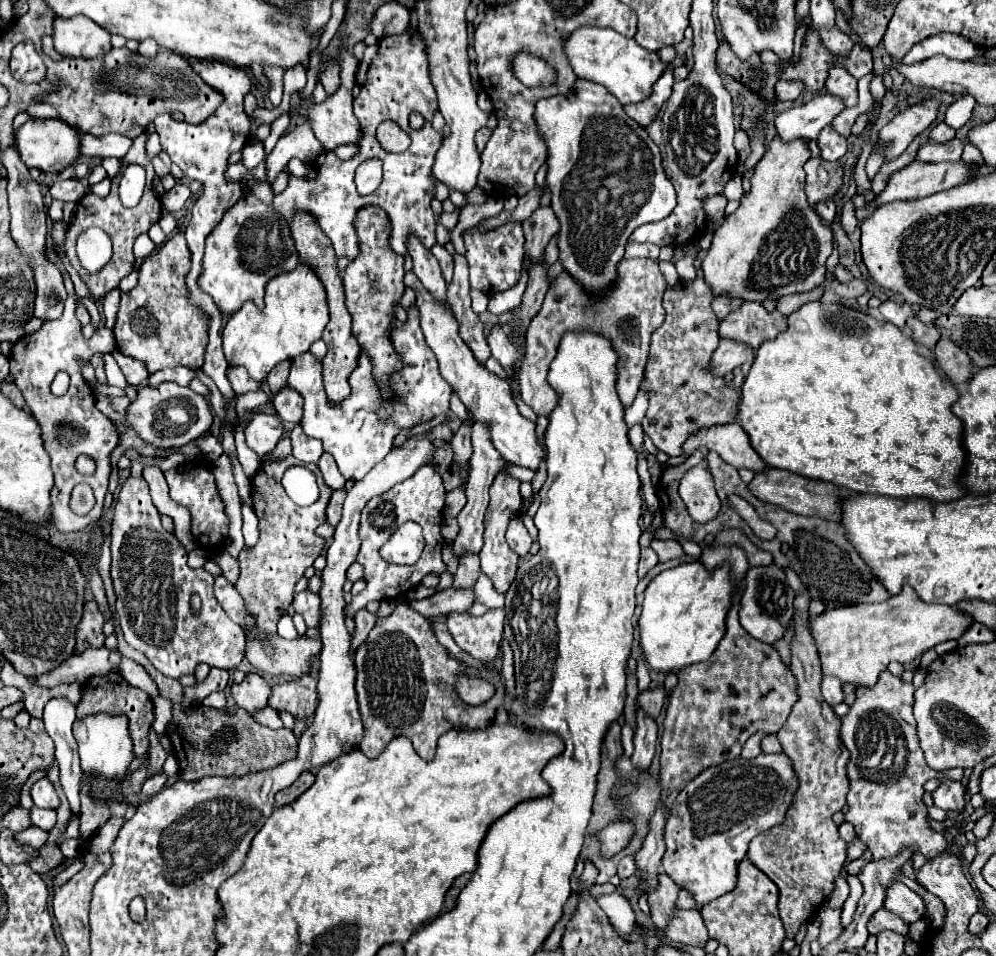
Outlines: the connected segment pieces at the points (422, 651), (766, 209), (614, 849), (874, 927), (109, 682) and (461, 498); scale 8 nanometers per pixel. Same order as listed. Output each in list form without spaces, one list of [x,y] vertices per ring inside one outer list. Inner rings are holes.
[[[396,601],[396,609],[388,617],[378,617],[374,629],[360,649],[354,653],[356,693],[364,723],[360,751],[376,759],[394,737],[408,737],[422,759],[432,761],[440,735],[450,729],[470,731],[492,725],[496,709],[504,703],[504,685],[488,665],[486,671],[472,669],[448,657],[446,649],[436,641],[430,621],[416,613],[406,601]],[[464,675],[480,677],[496,687],[494,697],[480,705],[466,705],[456,693],[456,681]]]
[[[778,137],[770,143],[770,149],[754,167],[752,189],[740,199],[740,207],[724,219],[724,223],[716,229],[710,249],[702,261],[702,273],[708,285],[712,287],[714,297],[728,295],[732,299],[758,301],[764,299],[780,299],[790,293],[810,291],[818,287],[826,279],[824,263],[832,253],[832,231],[820,223],[820,217],[810,207],[804,193],[804,163],[810,159],[810,149],[806,141],[782,143]]]
[[[614,821],[610,825],[606,825],[598,835],[602,841],[602,851],[606,857],[612,857],[614,853],[618,853],[632,837],[634,827],[628,821]]]
[[[878,909],[872,919],[868,921],[868,931],[872,935],[878,935],[882,929],[890,929],[890,931],[896,931],[900,935],[906,937],[908,933],[908,925],[904,921],[900,921],[900,917],[896,917],[894,913],[888,913],[886,909]]]
[[[106,673],[106,675],[94,675],[84,683],[82,689],[82,697],[76,705],[78,709],[78,719],[86,717],[88,713],[128,713],[130,719],[130,733],[134,739],[134,749],[136,749],[136,757],[144,755],[148,751],[148,733],[150,727],[154,723],[154,705],[152,699],[138,687],[132,687],[124,677],[118,679],[118,673]]]
[[[456,487],[456,489],[452,489],[452,491],[446,495],[444,515],[446,515],[446,517],[456,517],[456,515],[462,511],[464,505],[466,505],[466,495],[464,495],[464,491],[462,491],[460,487]]]

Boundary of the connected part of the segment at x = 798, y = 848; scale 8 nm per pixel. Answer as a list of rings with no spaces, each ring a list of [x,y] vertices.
[[[806,593],[794,599],[796,635],[792,639],[792,673],[798,683],[798,701],[794,703],[784,727],[776,733],[784,753],[794,763],[800,787],[784,825],[754,837],[748,849],[748,859],[758,869],[762,869],[780,889],[778,907],[788,939],[794,939],[800,925],[806,923],[830,897],[834,879],[840,877],[842,865],[846,863],[846,841],[840,839],[838,825],[832,817],[846,803],[850,785],[846,765],[850,761],[850,753],[840,741],[842,721],[824,701],[820,691],[822,673],[820,663],[816,661],[816,647],[812,645],[812,635],[808,629],[804,629],[804,625],[808,625],[808,601],[810,597]]]

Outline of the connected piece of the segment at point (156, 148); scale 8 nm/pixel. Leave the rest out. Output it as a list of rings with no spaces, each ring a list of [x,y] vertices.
[[[156,132],[148,135],[146,152],[150,160],[161,152],[160,140]]]

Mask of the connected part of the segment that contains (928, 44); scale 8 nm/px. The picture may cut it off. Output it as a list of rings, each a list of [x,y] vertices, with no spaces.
[[[940,33],[928,37],[922,43],[916,43],[906,57],[902,59],[904,63],[916,63],[920,59],[928,59],[932,55],[944,53],[946,57],[958,57],[958,59],[974,59],[978,55],[978,47],[966,39],[966,37],[958,37],[954,33]]]

